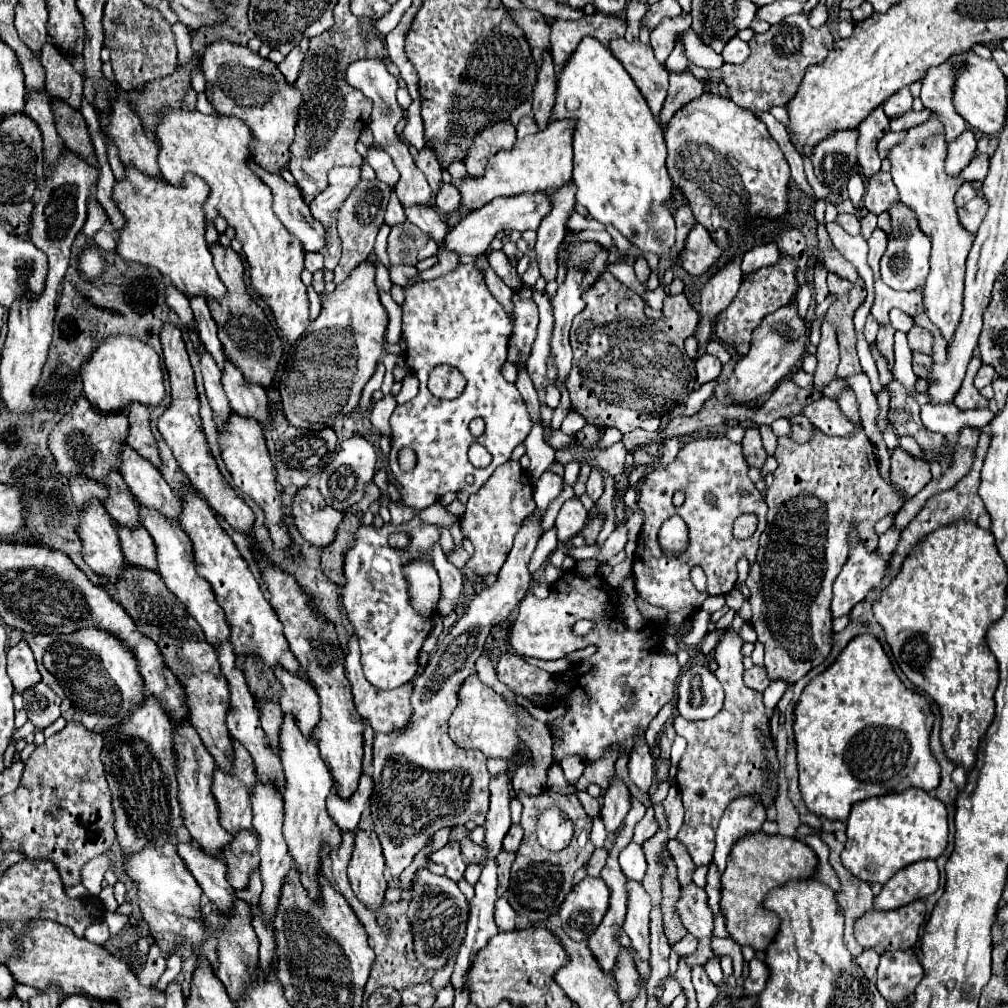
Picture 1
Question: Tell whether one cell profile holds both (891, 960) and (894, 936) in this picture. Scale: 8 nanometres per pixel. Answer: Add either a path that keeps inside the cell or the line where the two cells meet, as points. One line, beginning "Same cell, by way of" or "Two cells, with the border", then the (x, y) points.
Two cells, with the border (881, 953), (895, 950), (913, 951)

